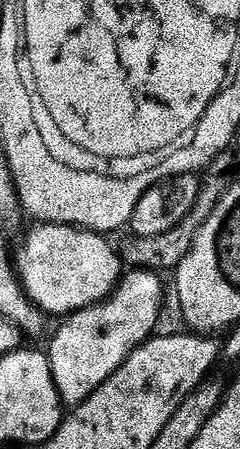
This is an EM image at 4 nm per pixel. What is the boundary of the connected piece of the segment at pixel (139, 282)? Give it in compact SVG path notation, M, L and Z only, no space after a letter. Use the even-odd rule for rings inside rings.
M132 270L121 277L119 286L110 297L93 306L76 310L61 321L64 323L57 328L52 343L46 346L46 353L50 360L50 372L54 372L54 388L58 388L58 396L65 407L81 406L86 399L94 396L94 392L98 392L98 388L102 388L102 384L106 384L106 380L110 380L110 376L114 376L114 372L126 364L128 357L157 333L156 325L164 310L164 286L160 281L161 275L147 270Z

